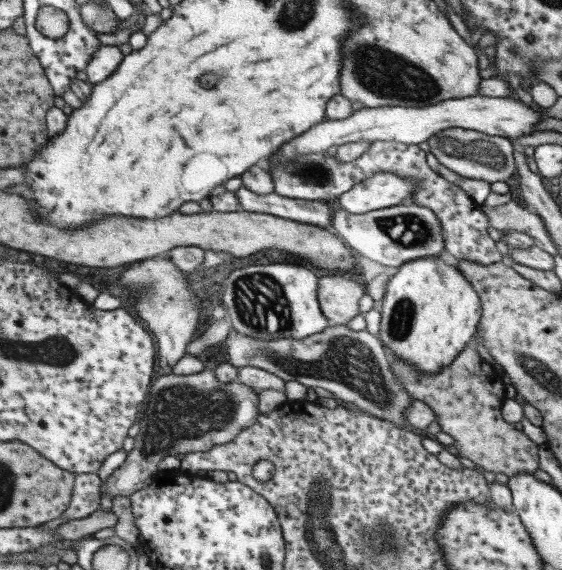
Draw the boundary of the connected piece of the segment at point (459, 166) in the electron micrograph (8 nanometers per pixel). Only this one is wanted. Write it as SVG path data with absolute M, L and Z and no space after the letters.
M451 127L433 135L427 140L429 154L437 156L439 162L464 177L492 182L508 181L515 169L511 139L497 135L482 133L478 130Z

